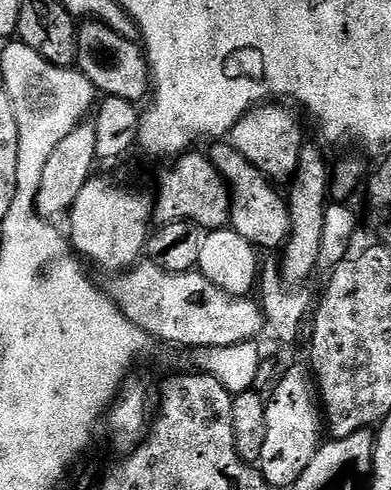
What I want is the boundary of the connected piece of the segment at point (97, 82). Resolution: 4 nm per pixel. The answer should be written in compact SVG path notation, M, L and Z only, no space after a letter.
M90 20L84 21L77 33L77 69L95 85L100 95L124 98L136 104L148 97L149 87L152 85L151 72L147 65L147 55L138 41L117 36L117 32L113 32L104 22Z

